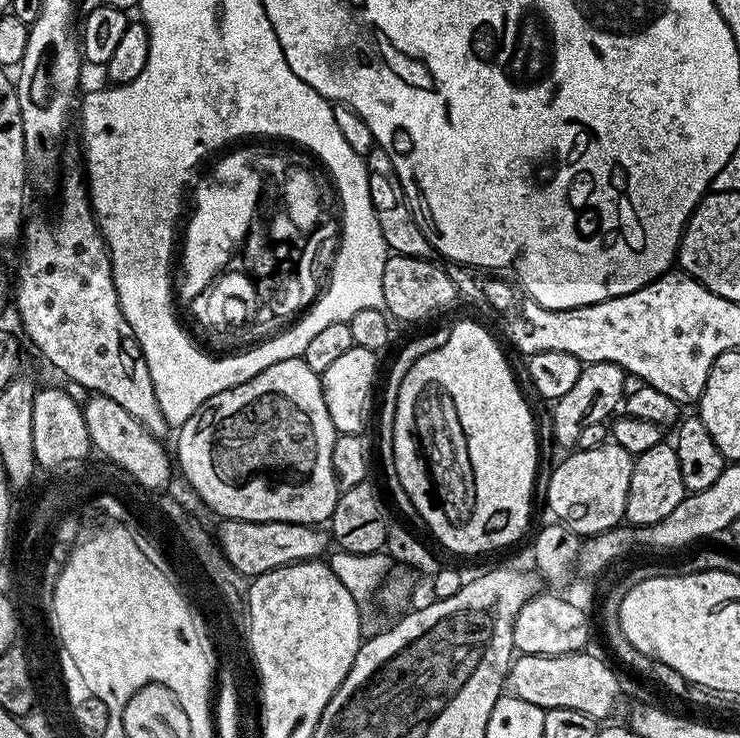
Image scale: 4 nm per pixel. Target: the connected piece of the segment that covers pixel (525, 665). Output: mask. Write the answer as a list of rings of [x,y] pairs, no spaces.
[[[591,651],[571,652],[566,655],[520,654],[509,665],[505,689],[512,696],[539,708],[582,710],[597,720],[611,714],[620,696],[620,680],[612,673],[610,665]]]

